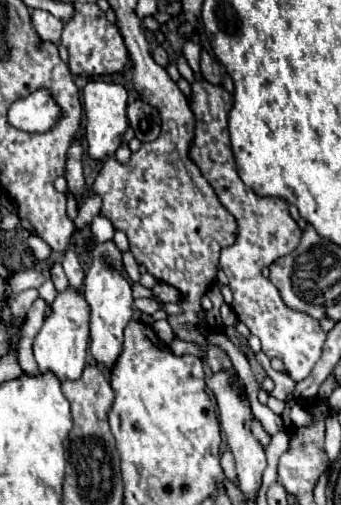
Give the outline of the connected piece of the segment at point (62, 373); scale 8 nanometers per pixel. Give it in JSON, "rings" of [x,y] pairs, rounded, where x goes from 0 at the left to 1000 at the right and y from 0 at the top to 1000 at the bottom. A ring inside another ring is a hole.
{"rings":[[[199,564],[176,576],[147,604],[152,620],[135,628],[117,659],[100,671],[100,707],[117,735],[152,735],[176,754],[229,750],[252,723],[252,691],[258,691],[258,644],[264,644],[264,608],[252,608],[252,592],[240,592],[240,576]]]}

